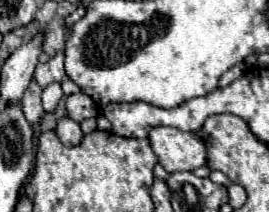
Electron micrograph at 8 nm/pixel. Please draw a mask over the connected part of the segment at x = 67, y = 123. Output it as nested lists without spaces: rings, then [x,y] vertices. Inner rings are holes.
[[[64,116],[64,118],[58,120],[56,134],[58,134],[60,142],[66,144],[66,146],[74,146],[74,144],[78,144],[78,142],[82,140],[82,136],[84,136],[82,130],[80,130],[80,124],[74,122],[74,120],[68,118],[68,116]]]

